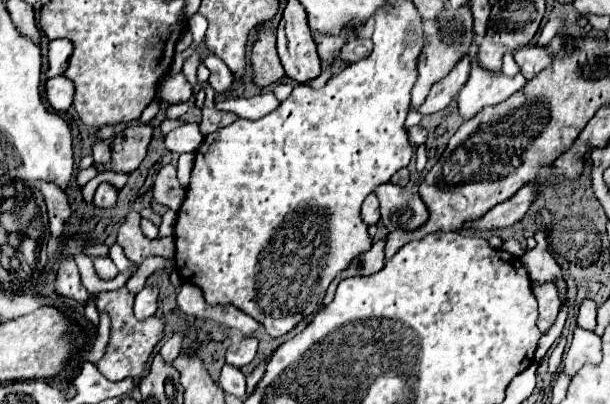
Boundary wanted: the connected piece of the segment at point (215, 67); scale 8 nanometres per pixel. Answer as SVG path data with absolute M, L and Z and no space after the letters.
M208 55L206 59L204 59L204 65L210 69L210 85L212 85L212 89L216 91L216 93L226 93L228 89L230 89L230 85L232 85L232 81L234 81L234 77L232 77L232 73L228 71L228 67L218 59L218 57L214 57L214 55Z

